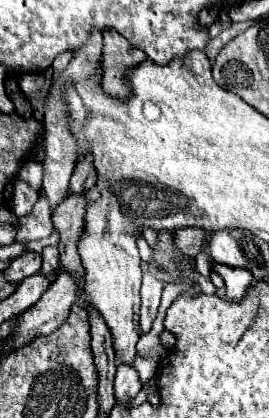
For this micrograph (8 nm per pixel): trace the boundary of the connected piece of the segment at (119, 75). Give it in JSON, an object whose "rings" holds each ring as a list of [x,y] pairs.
{"rings":[[[107,29],[103,33],[103,59],[101,59],[101,69],[103,69],[103,91],[109,97],[119,97],[127,99],[131,97],[131,87],[127,85],[127,75],[135,65],[141,65],[141,61],[147,59],[143,51],[137,47],[129,45],[127,39],[123,39],[119,33]]]}

